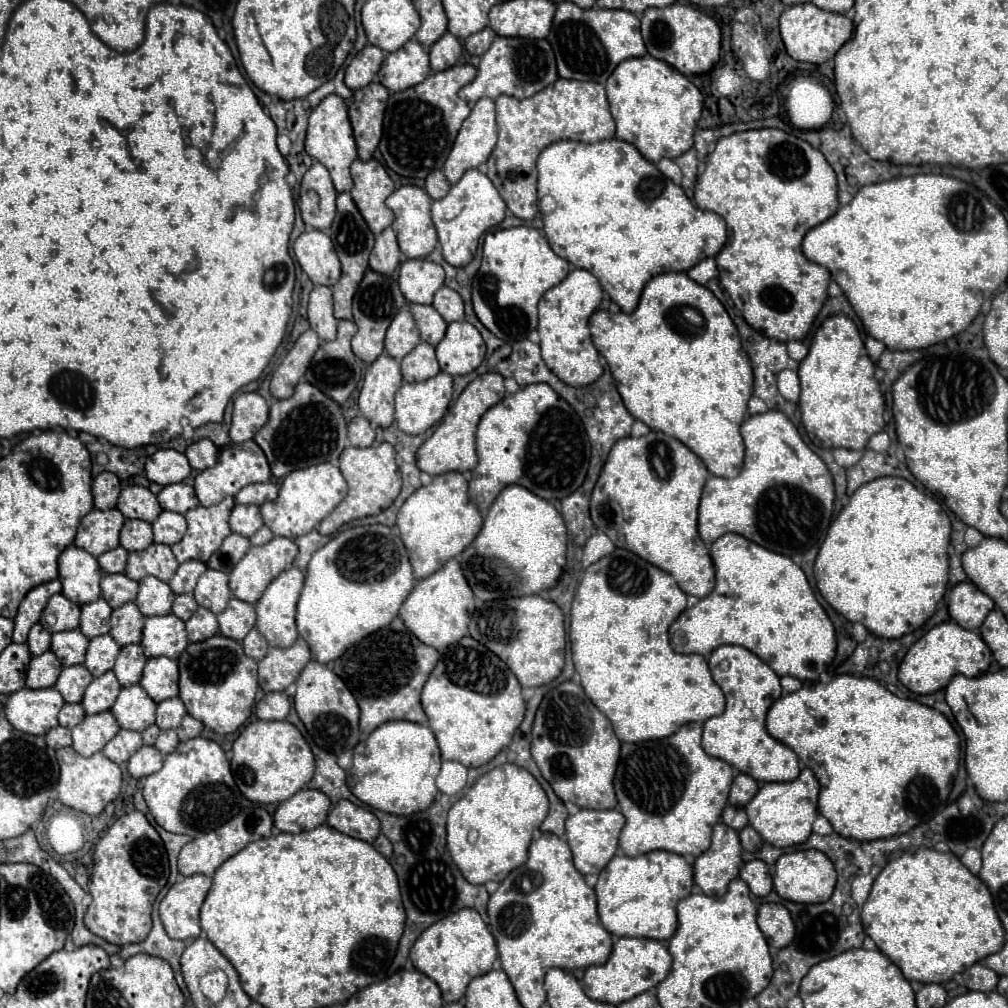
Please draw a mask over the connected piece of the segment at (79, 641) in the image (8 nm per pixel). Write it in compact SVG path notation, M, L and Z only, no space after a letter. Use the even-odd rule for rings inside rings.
M80 629L62 631L62 633L52 635L50 651L62 661L64 667L84 663L86 649L88 649L88 639L82 635Z

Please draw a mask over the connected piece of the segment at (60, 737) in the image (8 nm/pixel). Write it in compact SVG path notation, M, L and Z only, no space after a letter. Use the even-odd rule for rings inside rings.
M54 727L46 733L46 743L52 747L52 749L60 749L60 747L68 747L72 743L72 737L70 737L70 729L68 727Z

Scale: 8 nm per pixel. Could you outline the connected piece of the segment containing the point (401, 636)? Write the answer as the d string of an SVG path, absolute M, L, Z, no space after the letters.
M396 617L384 631L362 639L336 659L334 673L344 679L360 705L360 731L368 735L378 725L394 719L426 723L426 713L420 705L420 691L436 667L438 657L440 655L434 647L416 639Z

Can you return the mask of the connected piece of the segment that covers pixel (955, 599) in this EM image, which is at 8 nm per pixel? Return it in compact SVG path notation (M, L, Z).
M970 581L958 583L949 593L949 616L964 629L978 629L992 609L992 599Z

